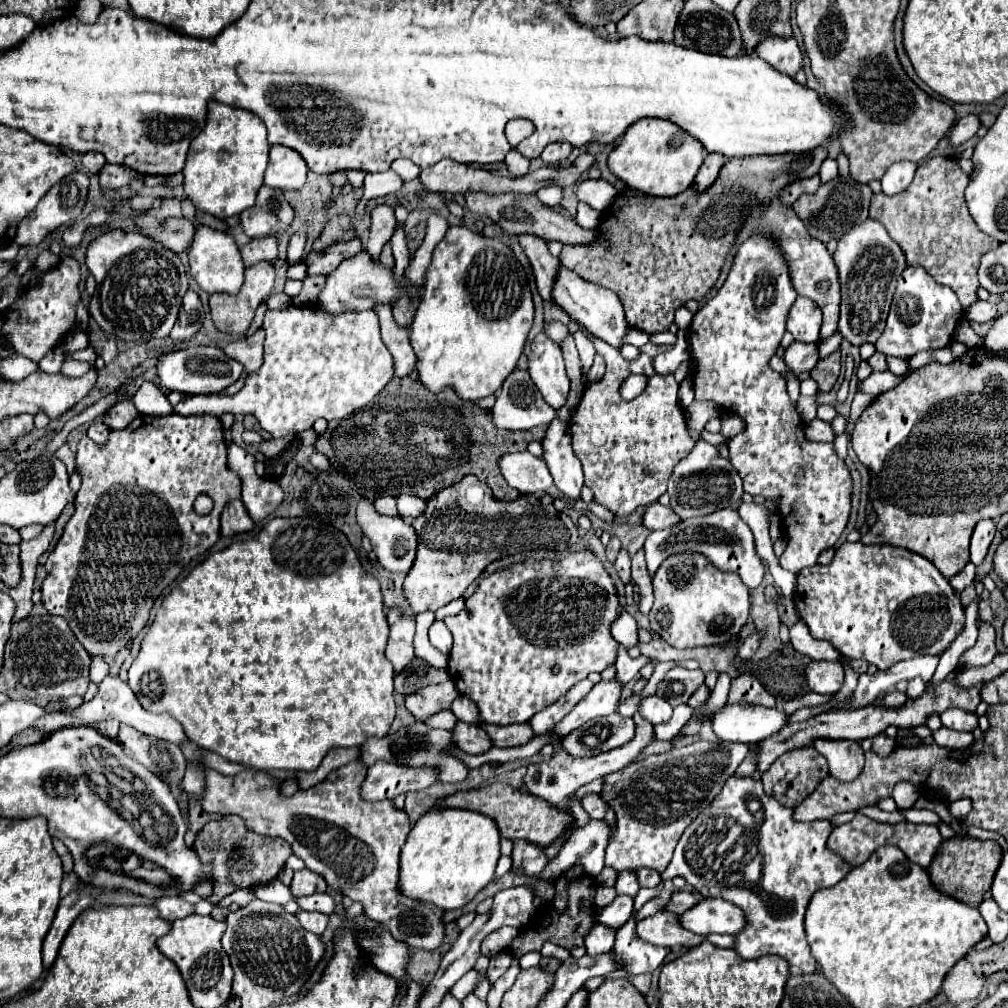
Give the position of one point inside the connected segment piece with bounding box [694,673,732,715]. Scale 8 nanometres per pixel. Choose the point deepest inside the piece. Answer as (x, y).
(718, 697)

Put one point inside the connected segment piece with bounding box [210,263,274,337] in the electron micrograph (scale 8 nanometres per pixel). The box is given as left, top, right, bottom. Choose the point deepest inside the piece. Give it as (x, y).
(232, 314)

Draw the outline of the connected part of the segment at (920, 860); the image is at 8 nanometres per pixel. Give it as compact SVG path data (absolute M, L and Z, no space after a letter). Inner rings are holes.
M856 811L856 817L850 823L838 825L838 829L834 827L830 837L828 837L828 849L838 853L840 857L844 857L852 867L862 865L870 853L874 853L878 847L882 845L896 845L900 847L910 861L922 865L924 869L930 865L930 861L934 859L934 853L938 851L938 845L942 845L942 835L938 831L936 825L914 825L914 823L898 823L898 825L890 825L890 823L878 823L874 819L868 819L866 815L862 815L860 811Z

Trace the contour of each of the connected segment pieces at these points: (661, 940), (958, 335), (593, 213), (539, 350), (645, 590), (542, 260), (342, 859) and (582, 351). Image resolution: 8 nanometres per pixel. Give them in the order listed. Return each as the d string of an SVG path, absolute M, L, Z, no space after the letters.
M658 911L656 915L650 915L642 921L638 921L636 933L640 939L652 943L652 945L660 945L660 947L696 947L702 941L706 941L706 937L690 933L688 929L682 929L678 915L670 913L670 911Z
M962 317L962 321L958 323L958 329L954 333L954 341L964 343L966 347L980 347L984 343L984 339L972 331L972 327L968 325L966 317Z
M578 203L578 215L576 215L576 223L584 229L592 229L598 227L600 223L600 213L596 209L590 209L586 203Z
M544 329L530 343L528 373L540 389L544 401L554 409L560 409L566 401L570 383L564 369L562 349L556 341L546 335Z
M642 549L632 557L632 581L634 581L634 585L638 587L638 593L640 593L638 609L640 609L640 613L648 615L648 611L652 607L652 585L650 585L652 577L646 571L646 561L644 561Z
M520 235L520 245L534 267L534 275L536 275L536 283L542 299L550 301L550 285L554 285L554 273L558 273L560 259L550 255L546 241L540 237Z
M358 761L338 767L322 783L306 791L304 789L296 791L292 797L282 797L278 789L280 783L262 771L242 771L234 777L226 777L214 769L206 769L204 775L206 775L206 785L208 785L204 793L204 801L202 801L204 811L218 813L218 815L240 815L252 831L286 839L294 855L300 857L310 871L320 873L332 889L340 891L352 901L364 903L364 915L386 925L386 929L398 941L406 941L410 947L420 947L420 949L436 949L442 943L442 937L444 937L444 925L440 921L442 909L438 909L436 905L426 905L422 901L406 899L398 895L396 891L398 855L410 833L408 817L404 811L394 809L392 801L366 803L360 799L358 789L366 777L366 769Z
M574 331L574 333L572 333L572 337L574 337L576 349L578 349L580 361L582 361L582 384L584 385L584 389L586 389L586 387L590 384L590 381L586 379L586 371L590 369L590 365L592 365L592 361L594 361L596 349L594 349L592 341L590 341L584 333Z

